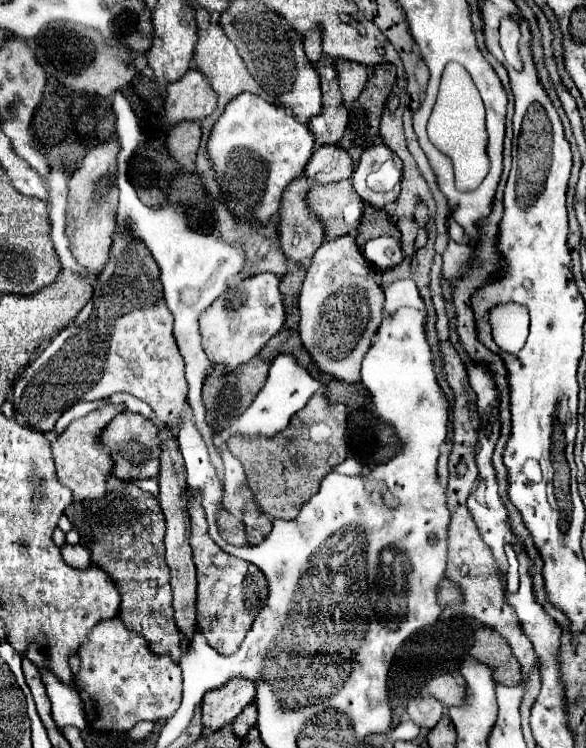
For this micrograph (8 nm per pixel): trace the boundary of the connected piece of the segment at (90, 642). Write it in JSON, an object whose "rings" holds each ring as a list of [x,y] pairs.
{"rings":[[[119,616],[101,620],[77,648],[81,660],[73,686],[79,692],[87,722],[99,732],[127,732],[141,720],[169,720],[181,704],[181,668],[169,656],[151,652],[149,642],[127,630]]]}

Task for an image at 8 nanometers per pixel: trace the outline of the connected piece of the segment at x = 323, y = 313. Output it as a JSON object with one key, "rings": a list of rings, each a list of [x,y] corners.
{"rings":[[[345,234],[333,240],[325,240],[317,248],[301,288],[301,340],[323,372],[349,384],[359,380],[361,362],[383,318],[381,312],[385,298],[381,286],[375,280],[377,274],[363,258],[355,236]]]}

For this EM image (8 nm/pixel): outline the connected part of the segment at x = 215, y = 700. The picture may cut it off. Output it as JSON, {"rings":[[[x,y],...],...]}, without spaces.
{"rings":[[[231,678],[225,686],[203,696],[203,724],[205,732],[213,732],[231,724],[235,716],[255,700],[255,682],[247,678]]]}

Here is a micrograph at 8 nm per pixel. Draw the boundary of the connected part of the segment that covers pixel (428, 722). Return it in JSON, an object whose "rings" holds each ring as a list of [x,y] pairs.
{"rings":[[[421,696],[421,698],[413,698],[409,702],[409,718],[423,730],[431,730],[441,716],[445,714],[445,708],[439,700],[433,700],[433,696]]]}

